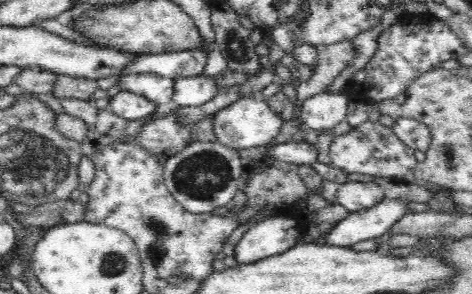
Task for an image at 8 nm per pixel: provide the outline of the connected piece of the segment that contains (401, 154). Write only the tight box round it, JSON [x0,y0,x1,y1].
[329,120,418,179]

